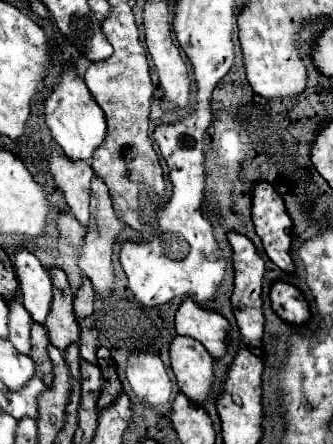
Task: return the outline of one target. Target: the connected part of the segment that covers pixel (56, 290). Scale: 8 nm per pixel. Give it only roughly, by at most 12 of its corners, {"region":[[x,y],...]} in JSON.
{"region":[[51,266],[53,300],[43,326],[51,344],[79,342],[73,292],[61,268]]}

